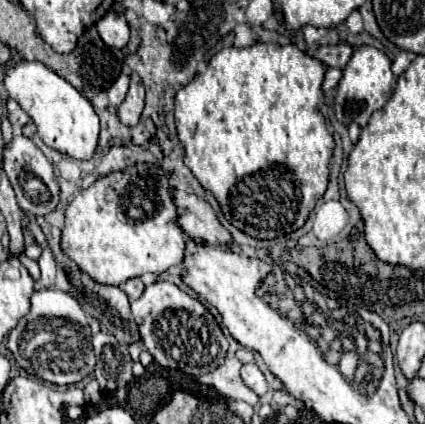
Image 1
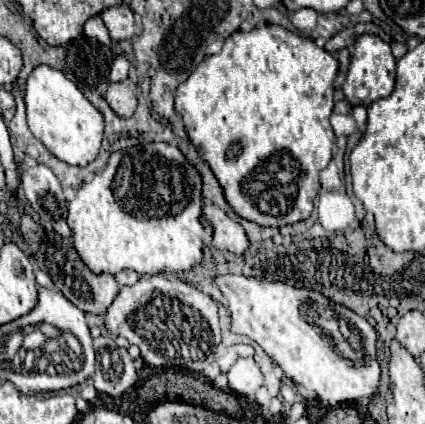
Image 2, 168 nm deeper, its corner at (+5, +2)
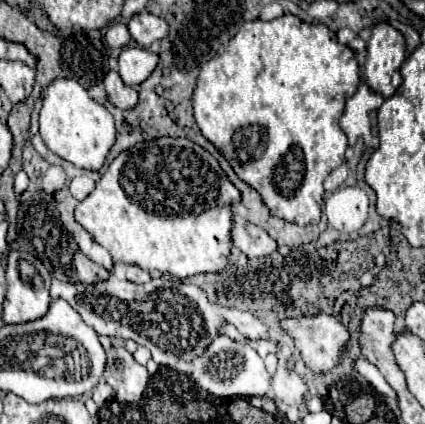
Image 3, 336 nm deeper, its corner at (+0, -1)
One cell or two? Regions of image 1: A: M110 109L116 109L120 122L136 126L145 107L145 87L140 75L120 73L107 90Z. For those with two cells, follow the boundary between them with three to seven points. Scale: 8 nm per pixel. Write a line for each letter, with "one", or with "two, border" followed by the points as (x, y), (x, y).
A: two, border (130, 75), (127, 91), (117, 109)

